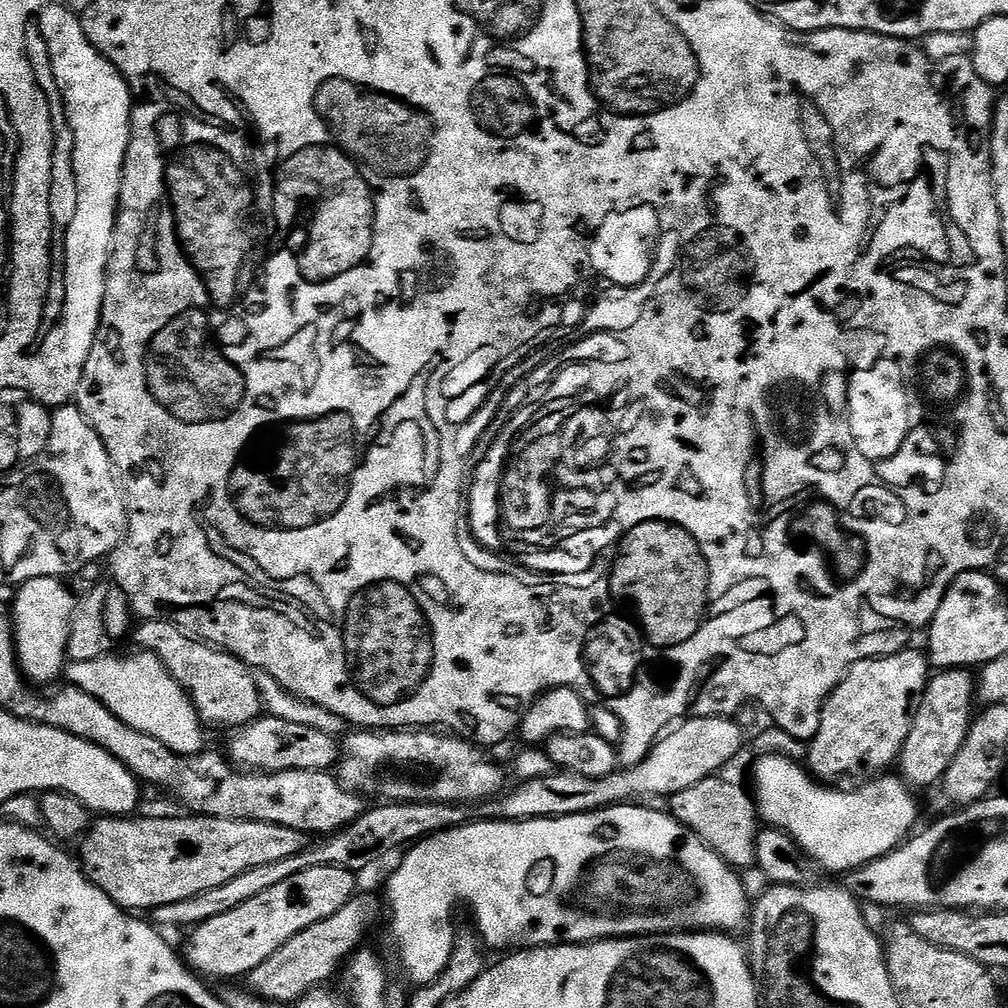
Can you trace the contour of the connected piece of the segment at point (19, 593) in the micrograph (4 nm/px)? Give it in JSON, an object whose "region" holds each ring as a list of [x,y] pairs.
{"region":[[[47,576],[46,578],[34,578],[33,580],[27,580],[25,584],[19,585],[19,587],[15,589],[16,605],[13,603],[11,605],[10,611],[12,613],[12,622],[16,630],[16,638],[15,638],[16,658],[17,660],[20,661],[21,672],[23,672],[25,677],[27,677],[27,679],[31,681],[33,685],[36,686],[51,685],[53,682],[56,682],[56,681],[51,682],[51,680],[56,680],[59,678],[59,676],[61,679],[62,673],[65,671],[66,668],[66,661],[68,660],[67,642],[68,642],[68,637],[70,636],[72,630],[72,621],[73,621],[74,613],[77,611],[78,608],[78,600],[77,598],[75,600],[75,598],[72,597],[71,590],[68,589],[67,586],[64,584],[67,583],[65,583],[63,579],[54,576]]]}

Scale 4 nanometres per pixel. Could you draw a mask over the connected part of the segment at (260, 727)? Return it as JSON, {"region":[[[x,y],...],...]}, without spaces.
{"region":[[[261,715],[260,719],[239,729],[226,747],[233,765],[258,772],[285,772],[310,770],[323,772],[331,769],[342,755],[341,745],[328,732],[312,724],[299,724],[296,720],[283,720],[280,716]]]}

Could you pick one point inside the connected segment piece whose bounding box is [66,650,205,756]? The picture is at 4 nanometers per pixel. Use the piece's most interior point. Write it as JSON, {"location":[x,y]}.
{"location":[138,689]}

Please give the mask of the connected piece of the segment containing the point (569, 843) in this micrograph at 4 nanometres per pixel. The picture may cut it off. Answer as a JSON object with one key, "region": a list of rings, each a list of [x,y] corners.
{"region":[[[625,802],[623,804],[614,804],[610,808],[600,808],[597,812],[583,812],[577,816],[554,816],[546,820],[477,820],[462,825],[461,828],[448,828],[445,832],[436,832],[433,836],[426,836],[423,840],[416,841],[403,853],[404,857],[400,860],[400,865],[396,868],[396,873],[388,880],[388,900],[386,896],[386,908],[392,911],[392,936],[396,939],[396,944],[400,947],[400,964],[404,967],[404,972],[413,980],[413,985],[423,986],[425,984],[433,984],[435,980],[443,976],[446,966],[452,957],[452,951],[456,949],[456,937],[458,929],[456,929],[456,903],[461,900],[464,904],[469,904],[472,907],[472,916],[476,919],[475,931],[478,933],[479,939],[483,941],[489,949],[492,948],[508,948],[504,950],[523,950],[525,948],[547,948],[550,944],[592,944],[596,940],[611,940],[622,936],[662,936],[669,932],[723,932],[725,934],[736,934],[740,927],[747,925],[750,920],[750,899],[744,889],[741,877],[738,875],[737,869],[731,868],[730,865],[724,863],[724,859],[718,854],[714,854],[714,850],[710,850],[691,832],[688,828],[683,828],[680,823],[674,819],[667,811],[659,812],[645,808],[636,802]]]}

